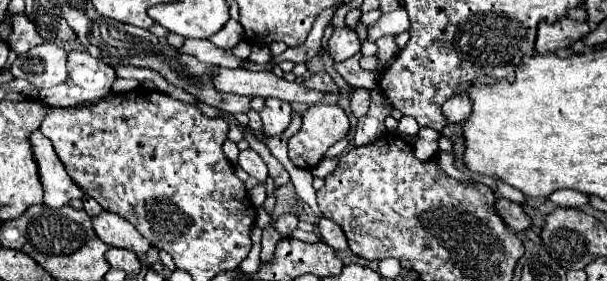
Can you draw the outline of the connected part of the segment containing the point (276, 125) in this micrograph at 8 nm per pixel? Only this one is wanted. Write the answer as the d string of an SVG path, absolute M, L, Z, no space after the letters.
M267 98L261 110L261 120L265 136L275 136L285 132L287 126L291 124L291 104L285 100Z

